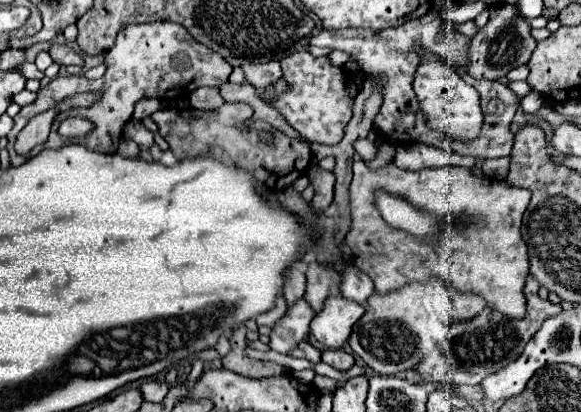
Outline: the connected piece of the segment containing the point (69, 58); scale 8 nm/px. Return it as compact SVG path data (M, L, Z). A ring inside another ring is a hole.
M52 44L50 46L50 56L56 64L78 64L84 66L84 58L68 44Z

